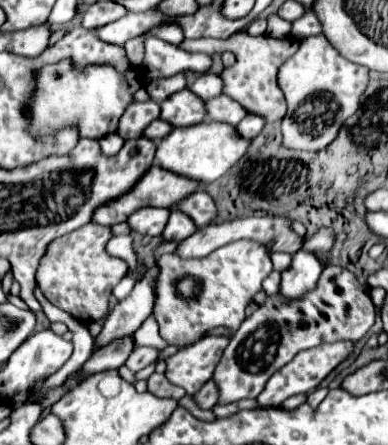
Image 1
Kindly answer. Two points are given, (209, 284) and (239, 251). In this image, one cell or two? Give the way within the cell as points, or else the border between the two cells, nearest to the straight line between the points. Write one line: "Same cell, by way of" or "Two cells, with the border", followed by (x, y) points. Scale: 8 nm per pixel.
Same cell, by way of (221, 276), (236, 266)

